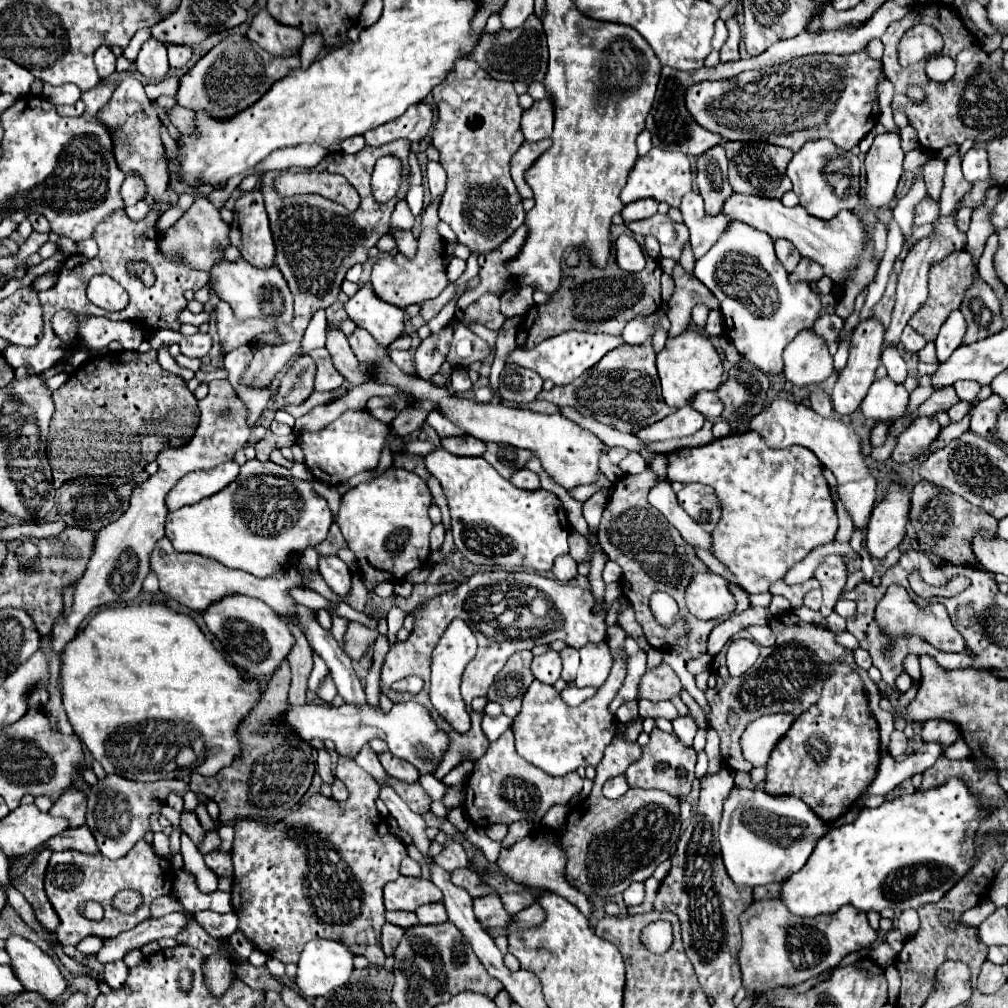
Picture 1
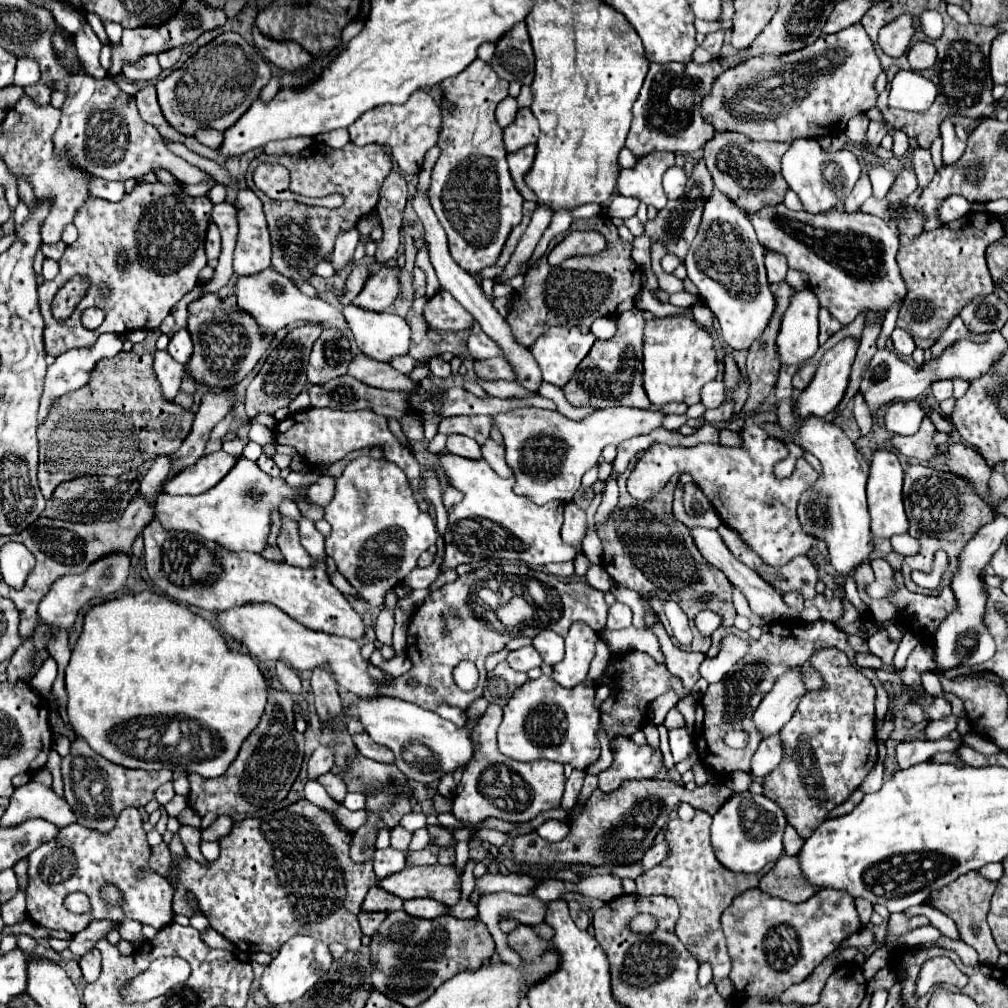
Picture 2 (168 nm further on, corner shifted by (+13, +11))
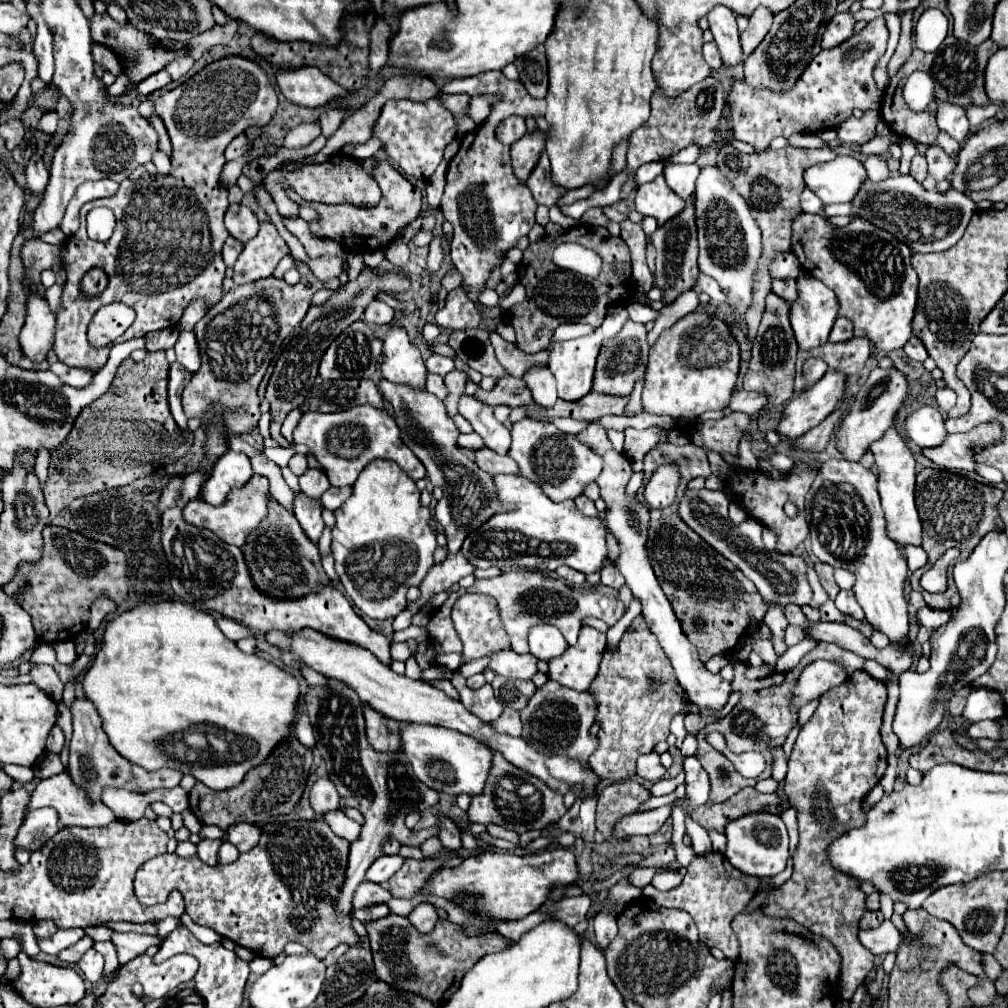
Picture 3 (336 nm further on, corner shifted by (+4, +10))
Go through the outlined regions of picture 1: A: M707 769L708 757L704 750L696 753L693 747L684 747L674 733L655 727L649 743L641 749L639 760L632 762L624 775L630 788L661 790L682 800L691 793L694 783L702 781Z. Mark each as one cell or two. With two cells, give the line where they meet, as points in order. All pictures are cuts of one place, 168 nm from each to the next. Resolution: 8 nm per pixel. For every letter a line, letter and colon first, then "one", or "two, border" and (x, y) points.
A: two, border (696, 753), (694, 776), (697, 781)

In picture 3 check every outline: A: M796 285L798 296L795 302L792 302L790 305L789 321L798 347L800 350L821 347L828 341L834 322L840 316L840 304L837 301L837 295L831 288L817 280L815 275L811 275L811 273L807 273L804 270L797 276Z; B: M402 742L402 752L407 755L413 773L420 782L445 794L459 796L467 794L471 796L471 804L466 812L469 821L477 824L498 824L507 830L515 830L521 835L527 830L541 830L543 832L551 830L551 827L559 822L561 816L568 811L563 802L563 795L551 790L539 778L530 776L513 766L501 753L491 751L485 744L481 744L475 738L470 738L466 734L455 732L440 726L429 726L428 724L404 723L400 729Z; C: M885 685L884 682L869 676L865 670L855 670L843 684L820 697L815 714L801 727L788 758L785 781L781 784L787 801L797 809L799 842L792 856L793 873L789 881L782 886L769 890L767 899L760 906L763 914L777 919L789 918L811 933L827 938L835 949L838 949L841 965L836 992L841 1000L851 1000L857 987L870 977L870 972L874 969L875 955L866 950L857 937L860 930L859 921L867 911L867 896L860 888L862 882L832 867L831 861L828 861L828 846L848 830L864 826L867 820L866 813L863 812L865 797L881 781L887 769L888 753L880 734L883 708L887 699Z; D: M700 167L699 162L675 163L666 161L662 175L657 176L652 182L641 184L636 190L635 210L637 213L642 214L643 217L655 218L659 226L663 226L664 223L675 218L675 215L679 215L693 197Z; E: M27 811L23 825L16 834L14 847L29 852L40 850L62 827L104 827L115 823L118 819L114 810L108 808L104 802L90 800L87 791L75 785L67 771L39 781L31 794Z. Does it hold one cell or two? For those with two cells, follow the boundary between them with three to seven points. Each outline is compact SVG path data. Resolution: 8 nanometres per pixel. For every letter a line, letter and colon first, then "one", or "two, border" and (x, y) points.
A: one
B: two, border (493, 751), (491, 767), (487, 772), (482, 792), (471, 797)
C: one
D: two, border (662, 174), (664, 181), (681, 198), (687, 201)
E: two, border (28, 811), (38, 807), (49, 806), (55, 810), (61, 827)

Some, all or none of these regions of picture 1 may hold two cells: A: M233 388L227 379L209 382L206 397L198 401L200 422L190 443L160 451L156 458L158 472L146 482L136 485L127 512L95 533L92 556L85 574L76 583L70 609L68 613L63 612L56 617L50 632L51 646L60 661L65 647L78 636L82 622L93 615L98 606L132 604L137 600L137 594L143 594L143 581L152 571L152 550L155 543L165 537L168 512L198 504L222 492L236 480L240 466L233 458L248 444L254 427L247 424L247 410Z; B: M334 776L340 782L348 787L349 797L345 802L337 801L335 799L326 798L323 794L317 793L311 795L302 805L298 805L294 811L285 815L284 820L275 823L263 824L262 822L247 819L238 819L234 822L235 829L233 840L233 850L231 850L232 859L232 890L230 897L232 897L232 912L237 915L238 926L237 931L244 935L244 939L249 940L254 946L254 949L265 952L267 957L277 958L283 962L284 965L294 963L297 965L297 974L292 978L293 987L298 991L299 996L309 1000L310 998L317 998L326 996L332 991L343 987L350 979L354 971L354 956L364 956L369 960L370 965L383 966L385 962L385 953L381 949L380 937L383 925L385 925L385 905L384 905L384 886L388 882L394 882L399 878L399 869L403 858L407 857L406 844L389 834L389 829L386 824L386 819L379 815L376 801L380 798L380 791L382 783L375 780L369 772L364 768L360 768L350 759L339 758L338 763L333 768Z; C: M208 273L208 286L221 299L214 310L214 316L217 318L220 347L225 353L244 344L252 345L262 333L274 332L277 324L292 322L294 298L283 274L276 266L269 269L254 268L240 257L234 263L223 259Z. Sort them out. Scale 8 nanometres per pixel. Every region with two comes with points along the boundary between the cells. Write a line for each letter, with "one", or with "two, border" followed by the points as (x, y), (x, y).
A: two, border (232, 460), (208, 468), (195, 469), (183, 475), (165, 497), (169, 511)
B: two, border (354, 955), (338, 940), (312, 938), (302, 948), (296, 964)
C: two, border (221, 300), (225, 301), (233, 309), (233, 313), (238, 319), (261, 318), (276, 324)

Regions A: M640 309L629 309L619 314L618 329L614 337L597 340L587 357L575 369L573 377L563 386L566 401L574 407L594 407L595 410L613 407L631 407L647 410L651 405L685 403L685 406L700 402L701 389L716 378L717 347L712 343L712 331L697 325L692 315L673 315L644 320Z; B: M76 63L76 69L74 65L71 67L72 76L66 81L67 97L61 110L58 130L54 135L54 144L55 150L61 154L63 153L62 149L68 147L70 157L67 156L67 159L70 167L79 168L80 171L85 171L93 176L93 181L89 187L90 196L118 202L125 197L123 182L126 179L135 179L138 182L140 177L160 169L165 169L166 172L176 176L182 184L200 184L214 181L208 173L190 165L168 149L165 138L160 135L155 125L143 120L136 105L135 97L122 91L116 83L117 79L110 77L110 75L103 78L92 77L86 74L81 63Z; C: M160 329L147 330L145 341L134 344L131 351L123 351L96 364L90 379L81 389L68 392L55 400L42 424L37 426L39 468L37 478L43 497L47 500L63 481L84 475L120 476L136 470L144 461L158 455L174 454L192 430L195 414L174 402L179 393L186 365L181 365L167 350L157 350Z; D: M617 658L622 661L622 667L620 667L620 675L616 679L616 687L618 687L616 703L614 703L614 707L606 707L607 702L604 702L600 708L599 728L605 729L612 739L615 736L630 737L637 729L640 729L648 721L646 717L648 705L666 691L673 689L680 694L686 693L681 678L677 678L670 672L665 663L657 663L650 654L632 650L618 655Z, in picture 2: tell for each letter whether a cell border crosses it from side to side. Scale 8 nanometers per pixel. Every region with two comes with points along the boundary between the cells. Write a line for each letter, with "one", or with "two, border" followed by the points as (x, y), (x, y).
A: two, border (645, 321), (642, 331), (642, 383), (645, 394), (651, 404)
B: two, border (93, 178), (100, 177), (108, 180), (120, 180), (122, 182)
C: two, border (157, 350), (152, 359), (152, 368), (161, 387), (162, 395), (168, 400), (173, 400)
D: one

